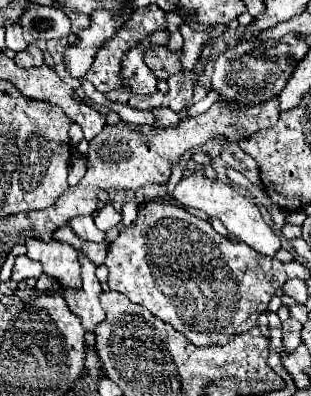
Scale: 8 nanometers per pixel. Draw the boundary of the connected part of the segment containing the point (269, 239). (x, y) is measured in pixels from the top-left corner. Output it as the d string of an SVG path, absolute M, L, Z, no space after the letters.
M194 173L194 175L184 175L180 179L180 183L174 189L174 199L184 205L184 207L192 207L192 209L200 209L204 211L208 217L216 217L222 221L222 225L230 231L230 235L234 235L236 239L244 241L246 245L250 245L252 249L256 249L262 255L270 255L274 257L274 253L280 249L280 239L278 235L274 235L274 231L264 223L258 207L248 201L246 197L242 197L240 193L236 193L230 185L222 183L220 179L212 181L202 173Z

